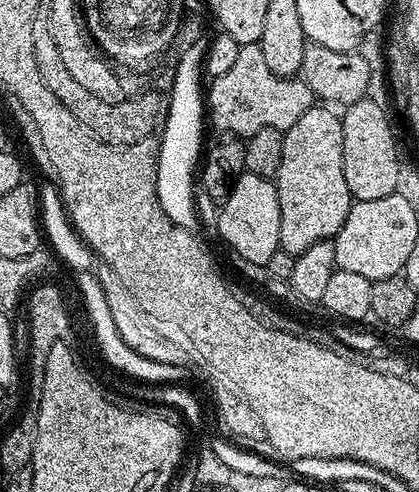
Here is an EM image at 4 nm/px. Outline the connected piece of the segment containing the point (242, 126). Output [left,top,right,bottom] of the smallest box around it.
[208,43,316,138]

